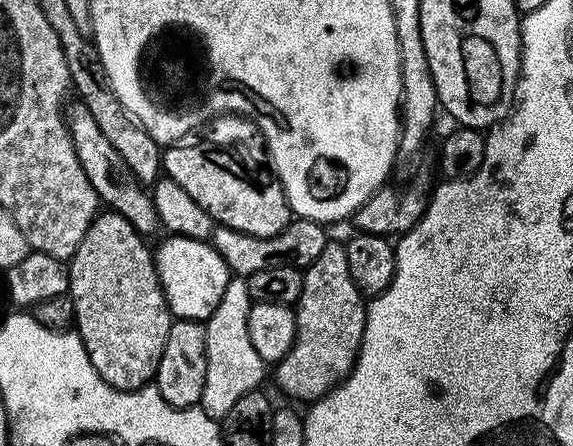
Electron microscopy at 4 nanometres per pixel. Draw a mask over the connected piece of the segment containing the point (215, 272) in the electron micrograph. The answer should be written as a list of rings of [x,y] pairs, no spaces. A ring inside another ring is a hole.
[[[177,234],[165,237],[160,247],[155,247],[156,271],[168,301],[168,308],[176,318],[189,318],[204,322],[218,308],[222,292],[230,281],[226,260],[207,241],[199,238],[183,238]]]

